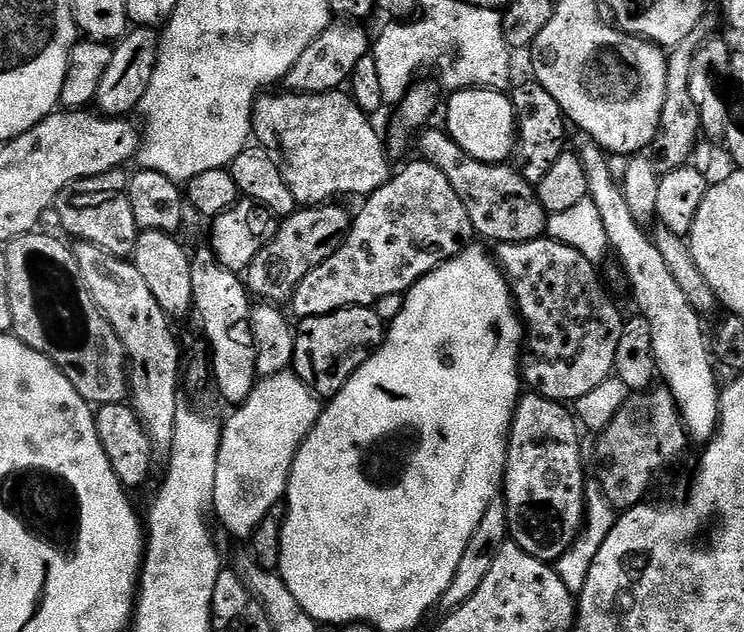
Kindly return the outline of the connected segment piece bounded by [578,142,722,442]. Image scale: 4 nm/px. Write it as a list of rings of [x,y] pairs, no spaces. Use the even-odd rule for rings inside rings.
[[[592,142],[586,143],[584,149],[579,149],[580,161],[584,164],[584,169],[588,175],[588,194],[590,199],[598,205],[601,216],[605,220],[608,243],[611,251],[620,255],[620,260],[624,263],[624,268],[628,271],[628,278],[633,284],[633,292],[636,294],[636,304],[639,315],[650,322],[650,330],[654,334],[654,358],[656,359],[656,370],[659,379],[672,391],[672,397],[676,399],[676,405],[680,408],[680,416],[684,419],[684,426],[688,430],[688,435],[693,441],[711,441],[715,436],[717,428],[720,426],[720,393],[721,385],[716,385],[716,372],[712,369],[714,365],[714,352],[710,347],[710,340],[704,337],[704,324],[701,313],[694,310],[694,306],[682,294],[682,286],[670,272],[670,266],[666,264],[666,258],[658,254],[658,246],[651,235],[648,236],[645,229],[630,214],[630,206],[626,204],[624,189],[618,176],[612,173],[612,168],[608,165],[609,157],[603,148]]]

